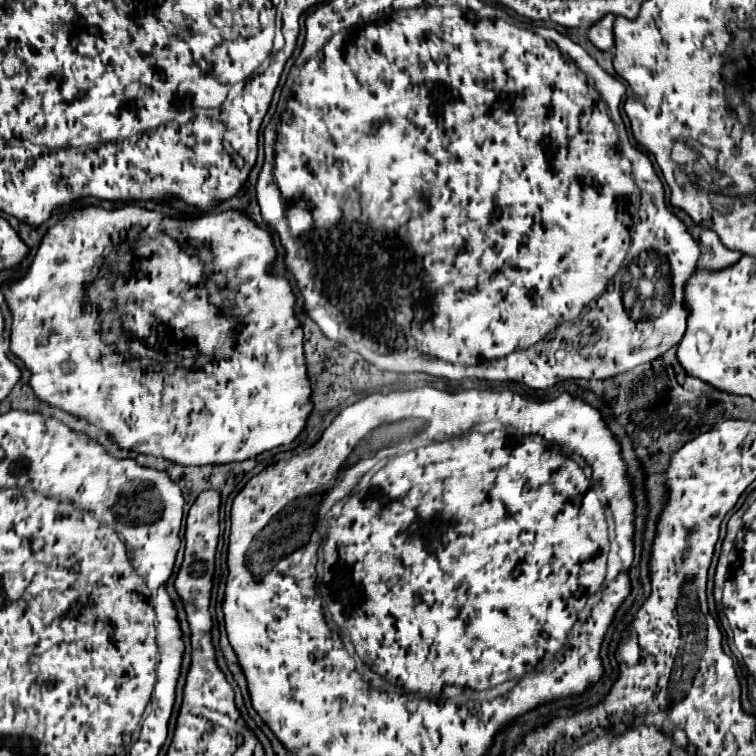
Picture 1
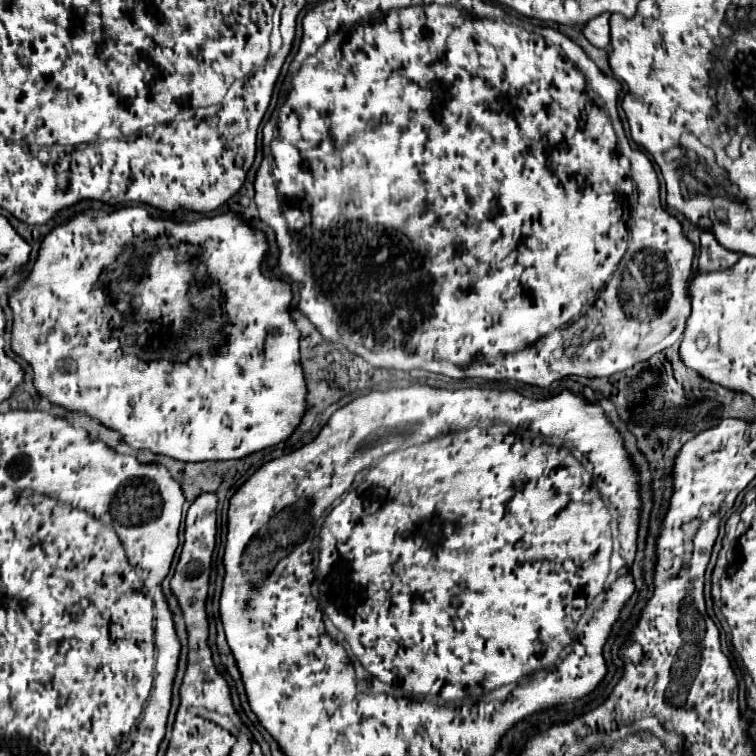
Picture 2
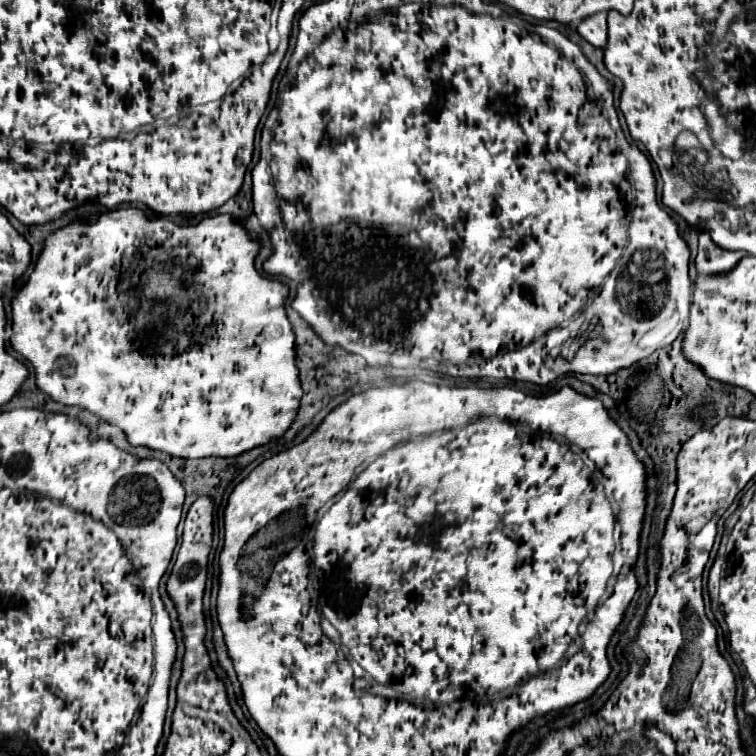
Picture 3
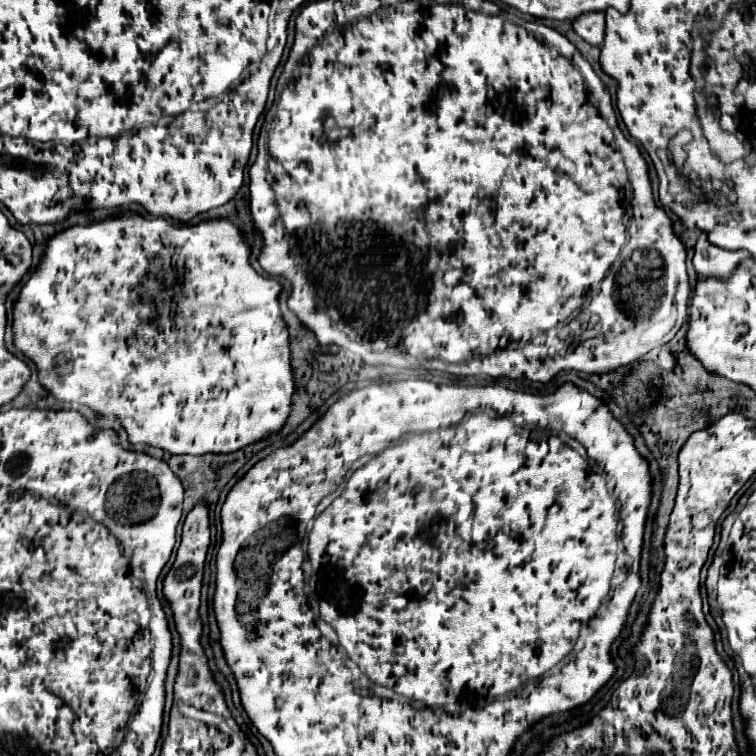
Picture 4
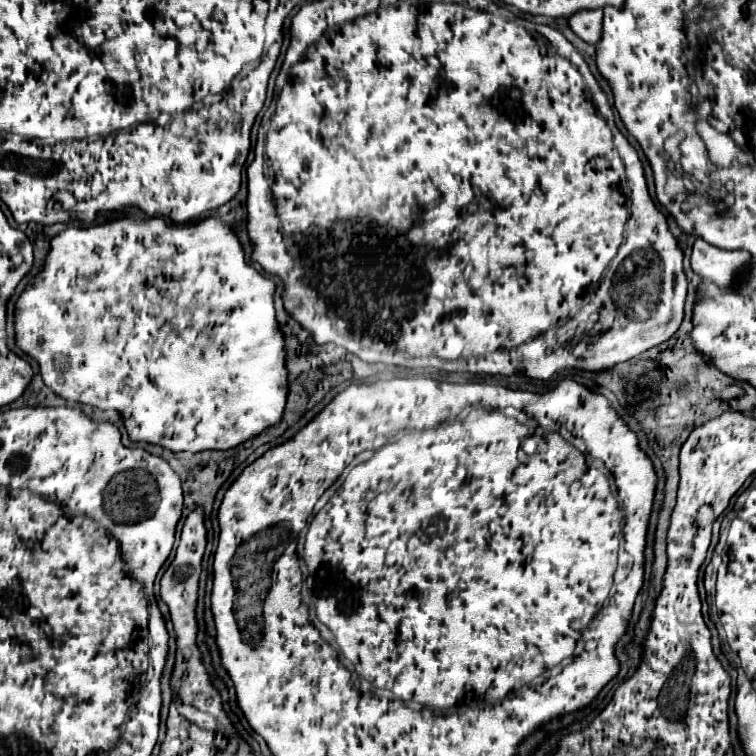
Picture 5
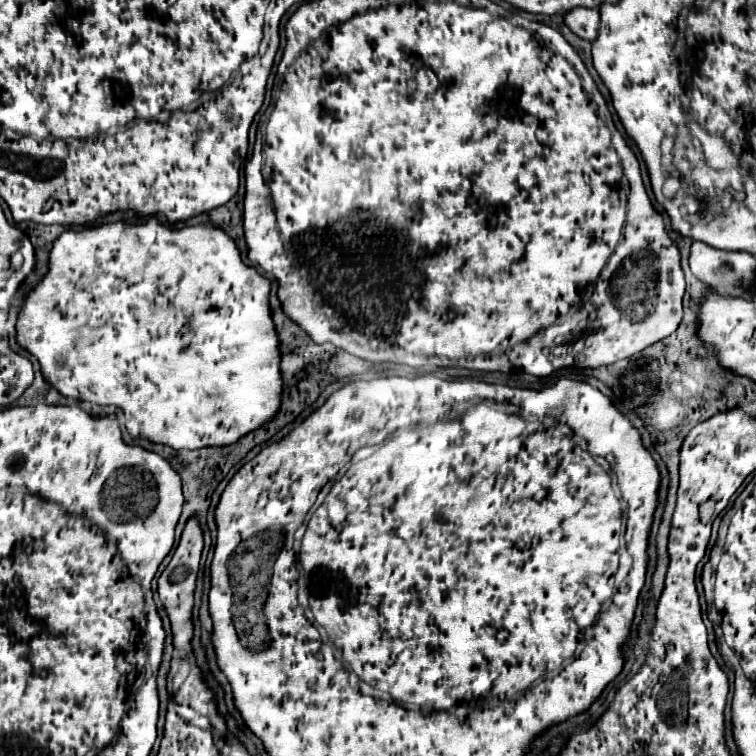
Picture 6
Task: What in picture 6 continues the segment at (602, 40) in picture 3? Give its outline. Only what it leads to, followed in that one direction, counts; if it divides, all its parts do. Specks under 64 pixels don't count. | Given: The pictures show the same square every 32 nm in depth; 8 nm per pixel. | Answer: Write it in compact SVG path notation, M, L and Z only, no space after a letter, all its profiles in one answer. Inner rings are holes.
M576 8L564 16L564 22L576 36L580 36L582 40L594 42L598 36L598 28L600 28L600 10Z

